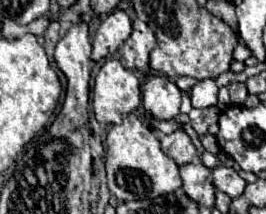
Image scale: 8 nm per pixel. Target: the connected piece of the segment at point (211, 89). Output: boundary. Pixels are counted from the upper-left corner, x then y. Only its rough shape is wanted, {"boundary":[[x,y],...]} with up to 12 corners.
{"boundary":[[211,78],[195,82],[191,106],[209,108],[217,104],[217,84]]}

